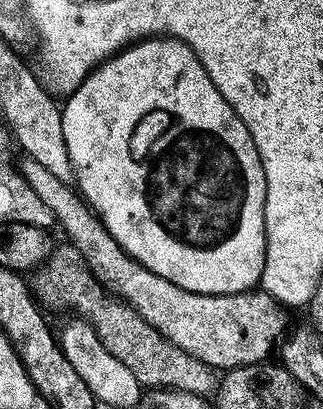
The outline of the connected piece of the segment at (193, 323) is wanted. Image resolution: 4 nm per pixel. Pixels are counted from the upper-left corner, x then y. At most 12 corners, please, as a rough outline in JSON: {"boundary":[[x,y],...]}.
{"boundary":[[20,172],[95,279],[213,369],[262,363],[285,308],[203,295],[130,258],[69,183]]}

